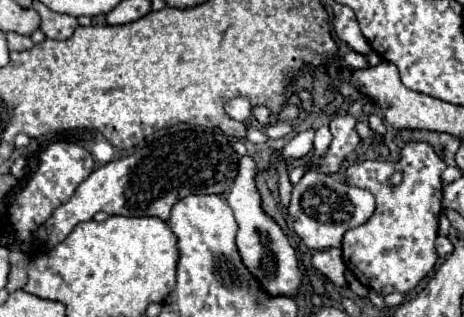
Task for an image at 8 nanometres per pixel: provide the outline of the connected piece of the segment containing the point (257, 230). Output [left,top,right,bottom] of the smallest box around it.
[226,155,302,297]

